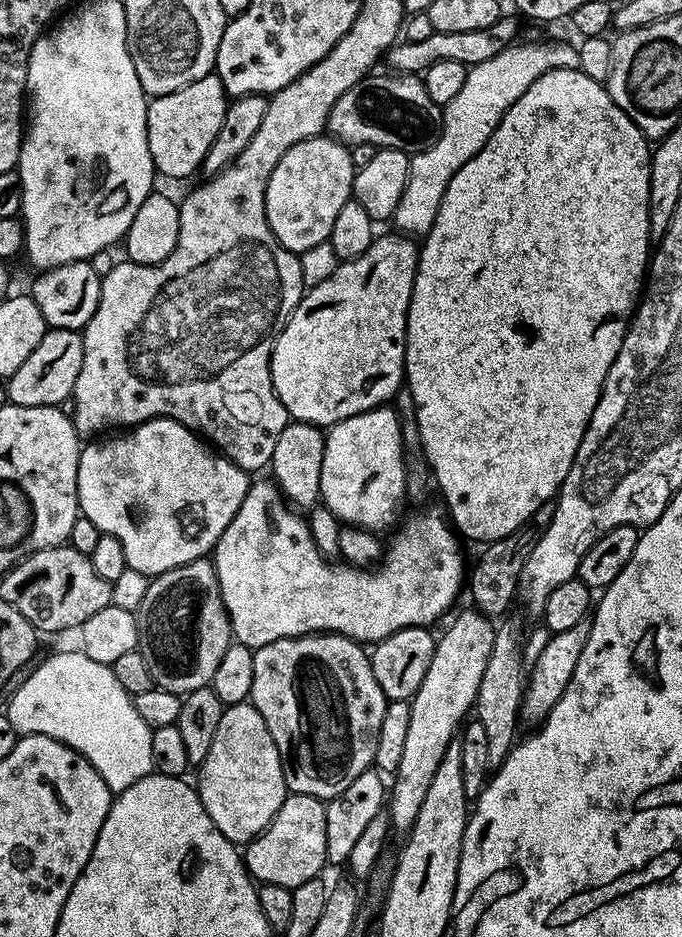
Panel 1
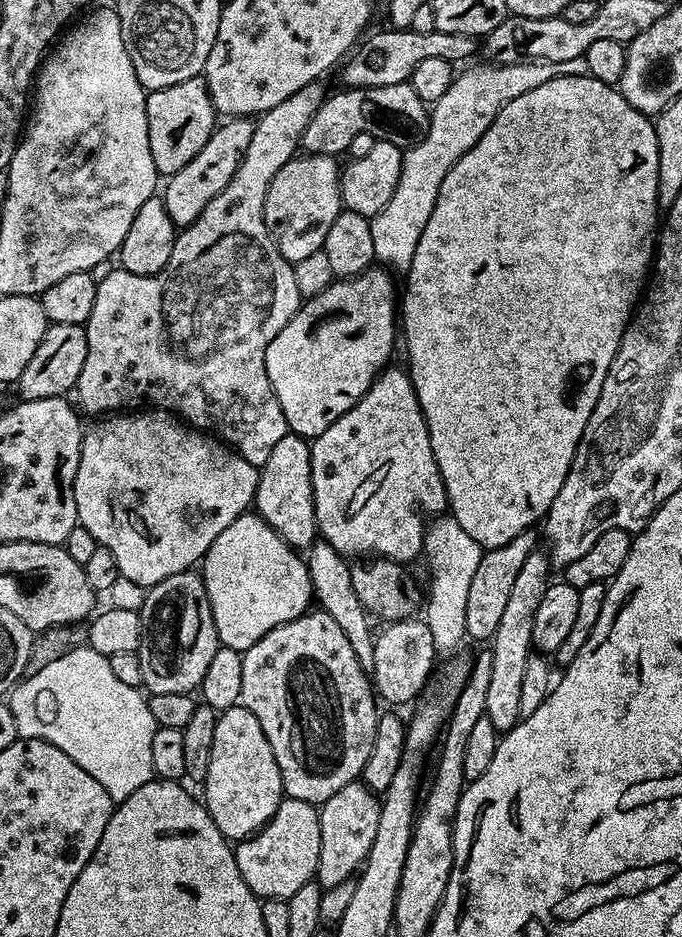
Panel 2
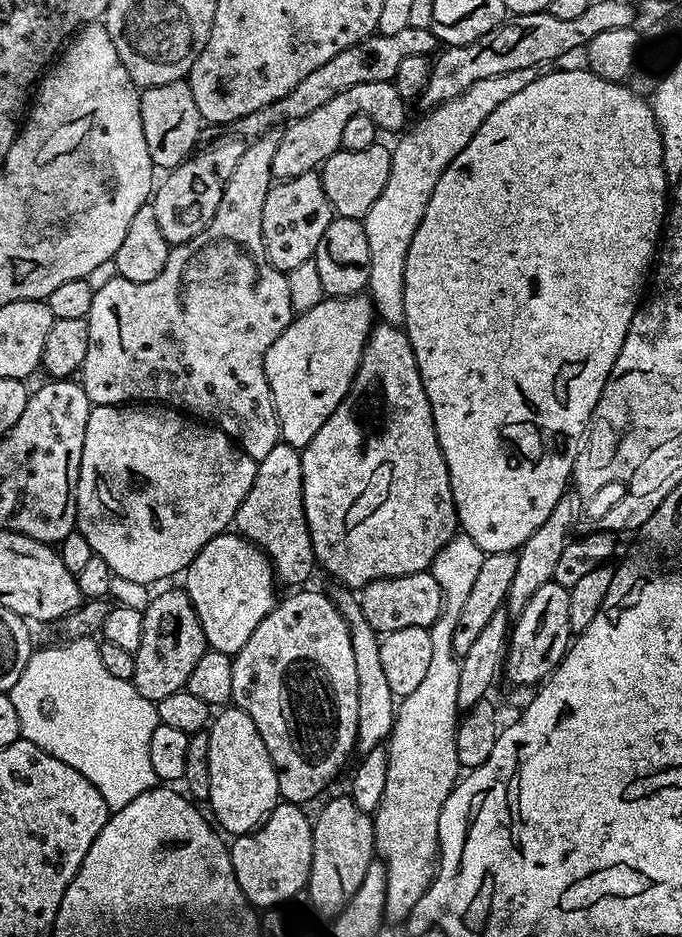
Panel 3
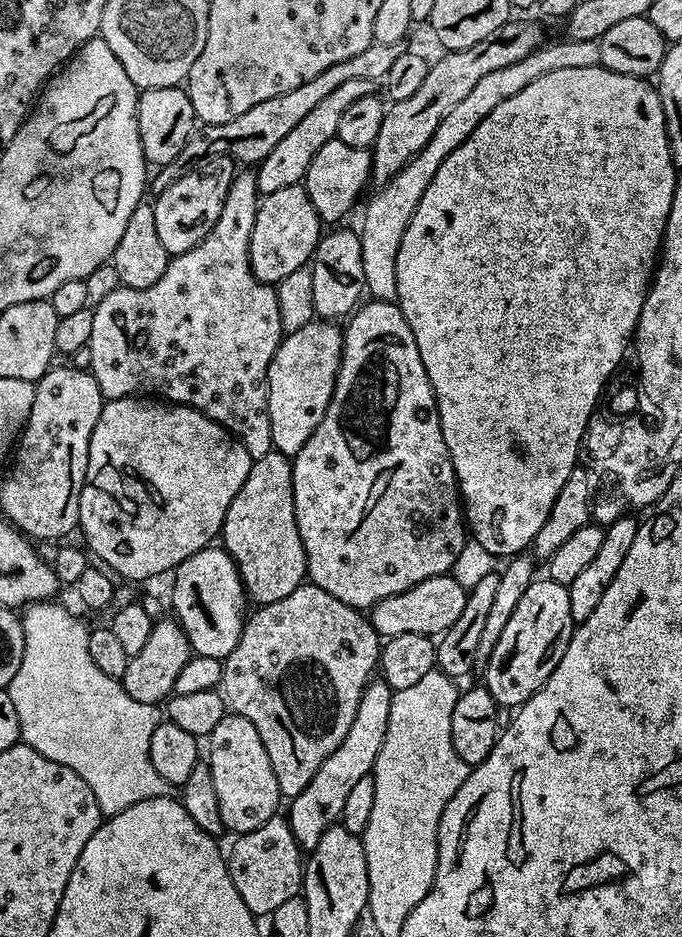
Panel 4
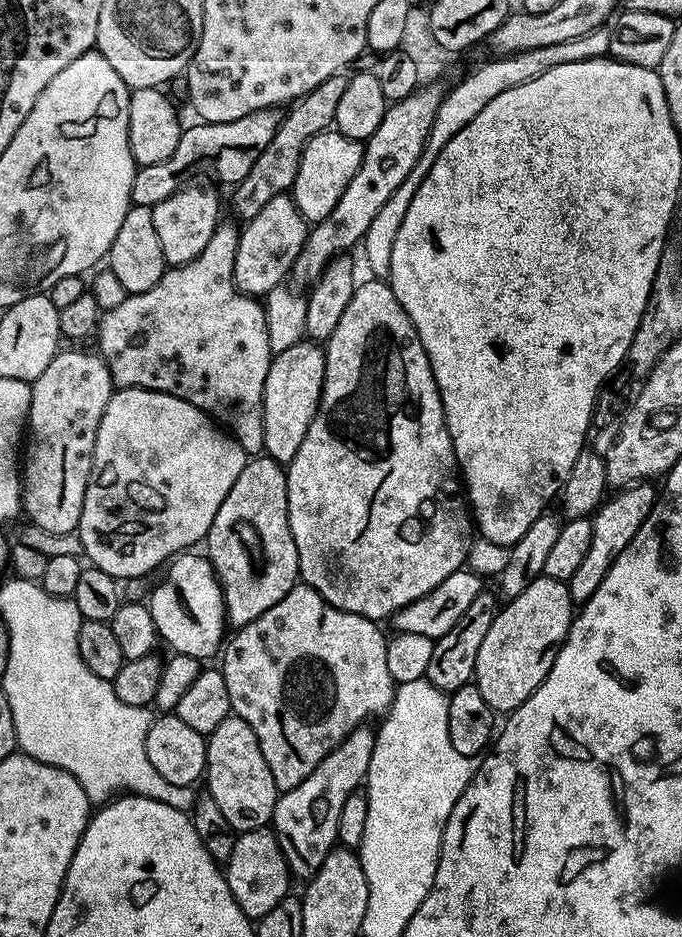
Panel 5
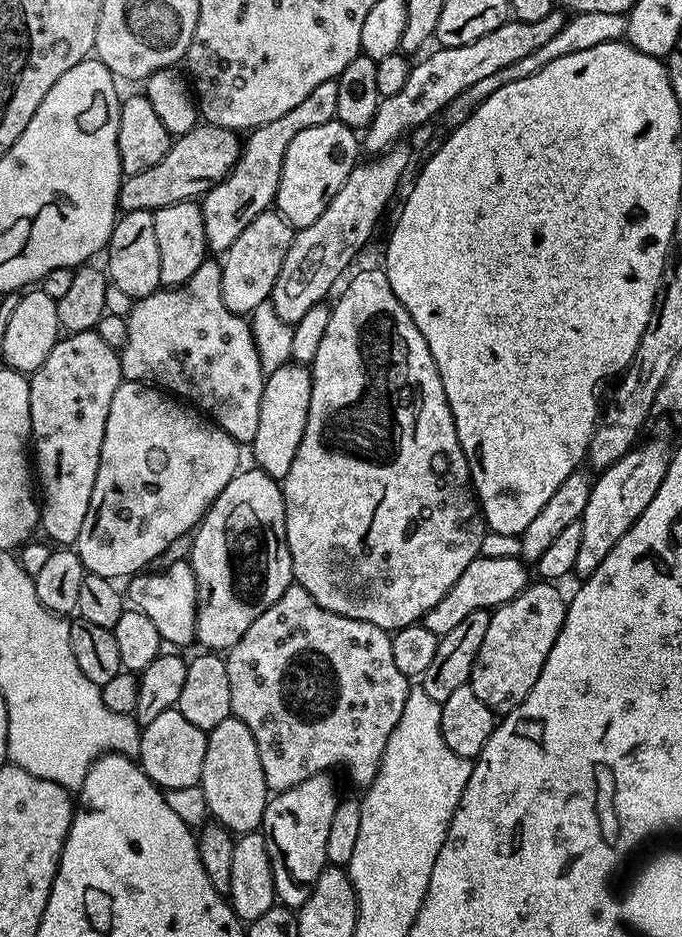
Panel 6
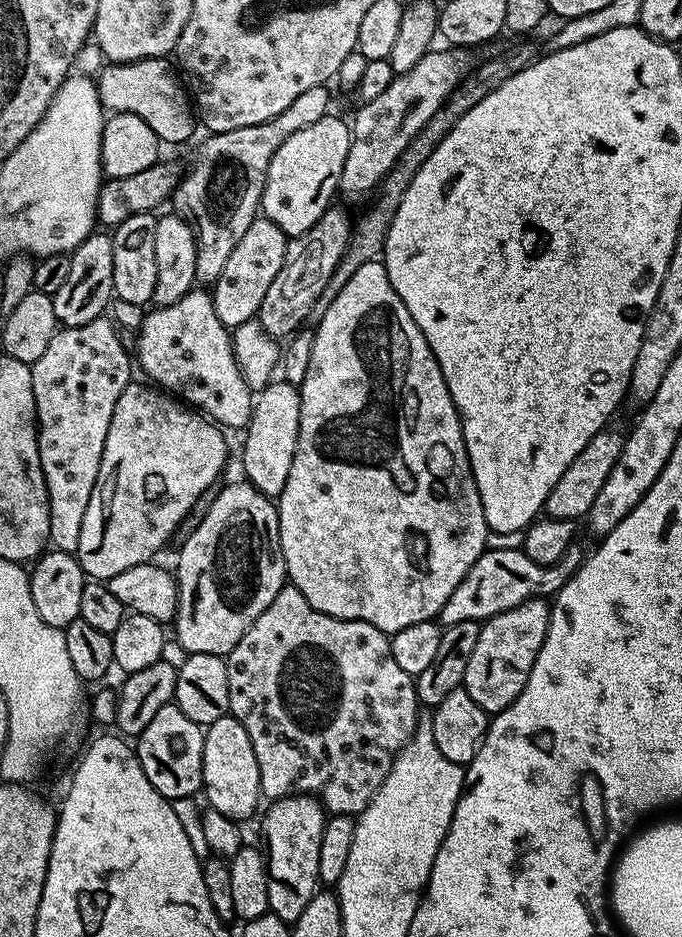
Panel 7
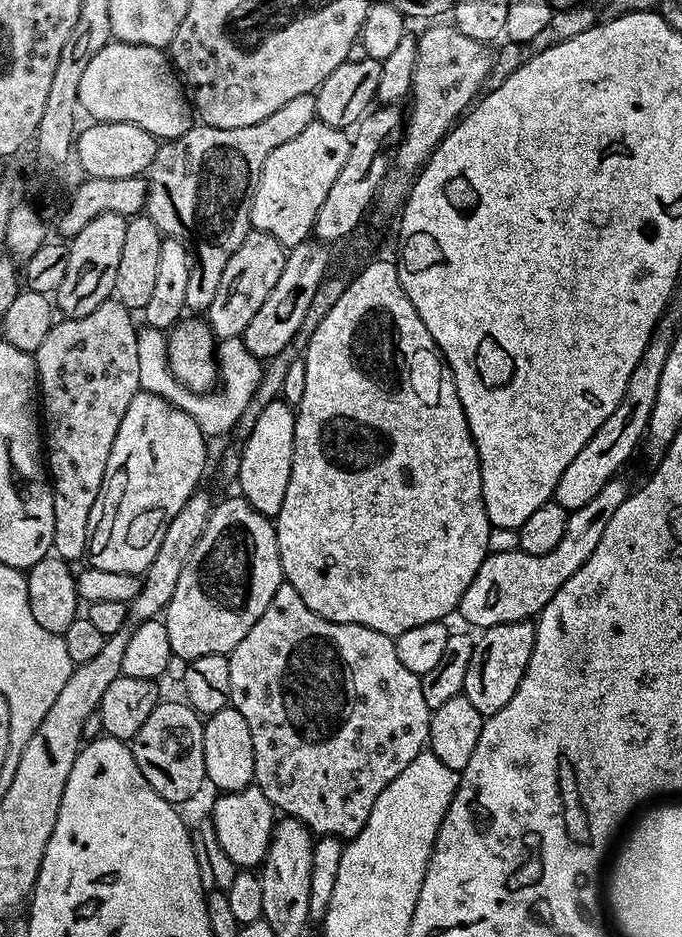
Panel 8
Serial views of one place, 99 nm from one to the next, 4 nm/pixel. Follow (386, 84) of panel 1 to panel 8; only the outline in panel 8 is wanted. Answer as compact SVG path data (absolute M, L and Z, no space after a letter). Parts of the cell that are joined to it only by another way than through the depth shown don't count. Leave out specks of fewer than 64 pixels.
M311 92L298 94L298 98L290 98L274 110L274 114L262 118L262 122L254 122L254 126L238 126L238 130L222 130L211 128L209 124L193 126L186 134L173 140L163 141L153 151L152 165L146 169L148 181L148 203L146 214L158 226L165 237L180 240L186 246L190 260L190 278L186 285L185 309L192 314L207 313L210 302L214 302L214 294L218 294L218 282L222 282L222 270L226 270L226 262L242 246L246 234L252 228L250 206L256 183L260 177L266 158L282 142L290 142L290 138L298 138L306 126L316 120L316 97Z

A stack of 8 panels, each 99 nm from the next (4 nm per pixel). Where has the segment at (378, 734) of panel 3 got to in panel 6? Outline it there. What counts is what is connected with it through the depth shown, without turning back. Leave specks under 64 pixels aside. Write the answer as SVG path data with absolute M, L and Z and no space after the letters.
M327 772L314 774L290 790L275 793L264 811L262 828L270 837L268 852L272 856L276 899L293 910L299 910L306 898L310 898L312 885L328 864L326 841L330 834L330 822L342 799L341 793L336 793L332 778Z

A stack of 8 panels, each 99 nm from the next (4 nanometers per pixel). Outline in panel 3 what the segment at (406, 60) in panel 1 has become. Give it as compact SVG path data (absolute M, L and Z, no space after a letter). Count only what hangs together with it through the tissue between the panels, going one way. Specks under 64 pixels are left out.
M407 28L399 34L367 36L362 42L334 54L330 62L322 62L318 70L310 70L310 74L306 74L306 78L302 78L302 82L298 82L298 86L294 86L294 90L290 90L290 94L278 102L262 106L262 110L254 110L254 114L246 114L241 120L235 120L230 125L231 131L241 138L262 136L273 131L277 127L275 124L283 125L298 118L306 118L306 114L318 110L318 106L330 102L330 98L342 94L342 90L350 90L350 86L362 86L362 82L395 81L398 68L402 62L406 62L406 58L431 57L437 48L438 41L431 28Z

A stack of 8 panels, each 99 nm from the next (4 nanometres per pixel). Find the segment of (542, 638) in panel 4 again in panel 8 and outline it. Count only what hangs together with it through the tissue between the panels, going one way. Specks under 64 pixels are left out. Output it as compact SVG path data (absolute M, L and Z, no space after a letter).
M532 620L506 622L493 628L485 628L472 645L470 666L466 670L466 682L462 695L470 698L474 710L486 718L502 710L518 690L530 662L530 654L536 641L536 625Z

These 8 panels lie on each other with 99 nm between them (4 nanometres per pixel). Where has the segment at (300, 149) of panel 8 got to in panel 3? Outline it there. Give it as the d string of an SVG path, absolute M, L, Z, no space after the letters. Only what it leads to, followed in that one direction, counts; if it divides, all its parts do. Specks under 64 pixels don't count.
M377 142L364 150L348 150L341 148L326 162L321 164L318 175L322 182L322 190L326 190L326 198L330 202L333 213L342 218L363 220L364 215L374 206L378 194L386 190L386 182L390 178L391 147Z

